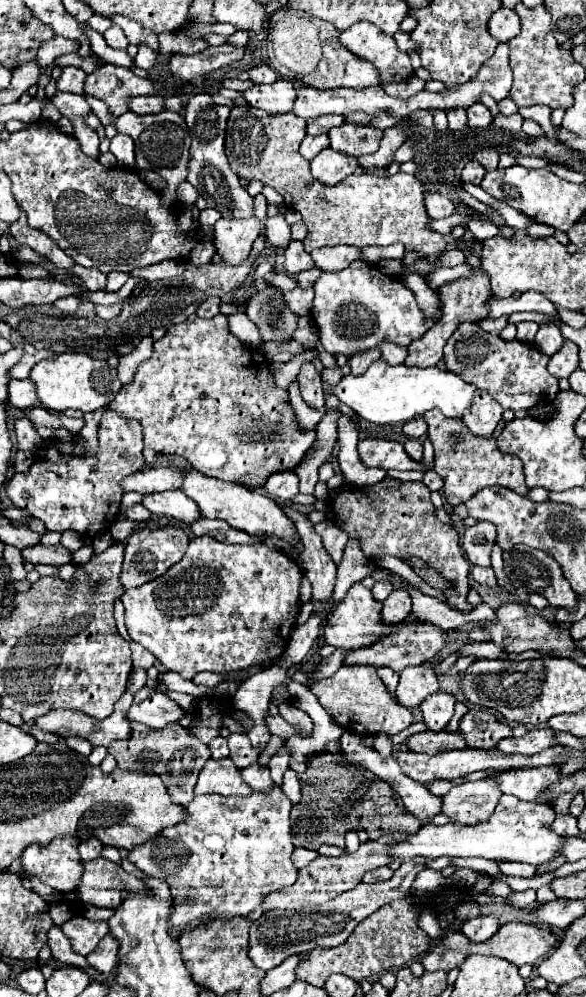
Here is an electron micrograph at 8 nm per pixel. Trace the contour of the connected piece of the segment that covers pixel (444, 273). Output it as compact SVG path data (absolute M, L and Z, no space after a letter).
M457 265L457 267L439 267L439 269L435 269L431 275L429 275L429 287L431 289L437 289L439 285L443 285L443 283L451 283L451 281L455 281L455 279L459 279L459 277L467 277L471 273L471 267L469 265Z

